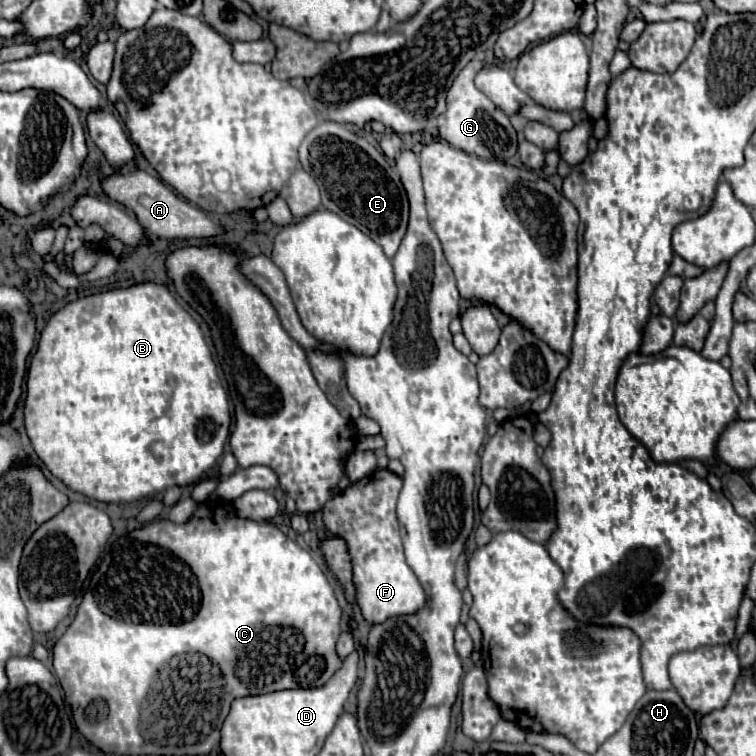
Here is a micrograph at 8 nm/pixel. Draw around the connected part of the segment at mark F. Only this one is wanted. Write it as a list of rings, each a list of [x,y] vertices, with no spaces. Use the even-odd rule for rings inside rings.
[[[377,469],[361,481],[349,485],[345,491],[337,493],[323,507],[323,521],[329,533],[341,535],[353,559],[353,579],[357,587],[357,603],[363,617],[369,623],[383,623],[391,617],[419,613],[427,605],[427,595],[419,585],[419,579],[405,563],[395,503],[401,491],[401,479],[387,471]],[[365,527],[365,535],[363,535]]]

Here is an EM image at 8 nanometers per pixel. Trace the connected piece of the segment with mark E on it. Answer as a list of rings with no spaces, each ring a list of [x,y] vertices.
[[[321,121],[303,139],[299,147],[299,161],[303,169],[317,179],[323,207],[337,213],[357,229],[363,229],[363,233],[367,233],[373,241],[379,241],[383,253],[391,259],[407,231],[409,201],[399,173],[387,157],[345,125]]]

